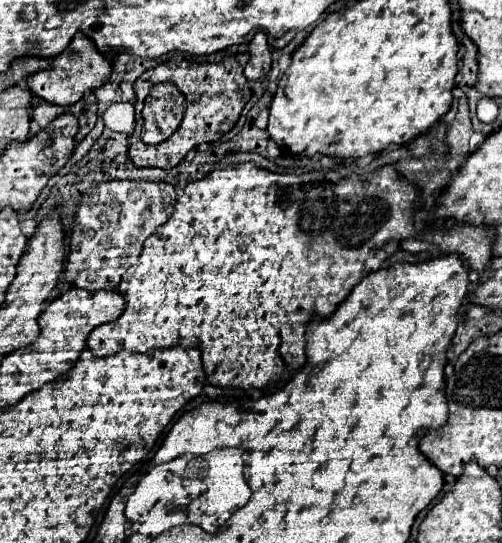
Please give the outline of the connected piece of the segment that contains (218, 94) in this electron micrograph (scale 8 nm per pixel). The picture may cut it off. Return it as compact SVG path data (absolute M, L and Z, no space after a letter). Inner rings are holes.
M235 54L235 56L227 56L221 62L213 62L213 64L193 64L189 60L183 58L171 58L163 64L159 64L157 68L147 70L135 84L135 102L143 102L147 96L147 90L153 84L159 82L173 82L183 94L185 94L185 116L181 126L175 130L175 134L161 142L159 146L147 146L141 138L133 138L131 146L129 146L129 158L137 168L173 168L177 166L185 154L189 150L193 150L195 146L203 144L203 142L213 142L219 140L225 132L229 132L235 122L241 116L243 106L249 102L251 98L251 88L247 84L247 78L243 74L243 68L247 64L249 56L247 54Z

